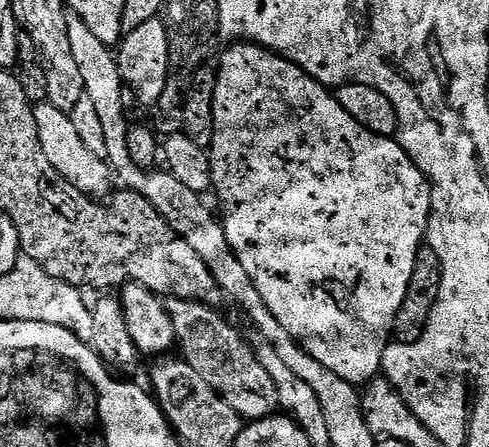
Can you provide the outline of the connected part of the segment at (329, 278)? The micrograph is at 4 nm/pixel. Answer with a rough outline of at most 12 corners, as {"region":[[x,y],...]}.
{"region":[[292,60],[217,64],[211,186],[273,318],[380,375],[431,217]]}

